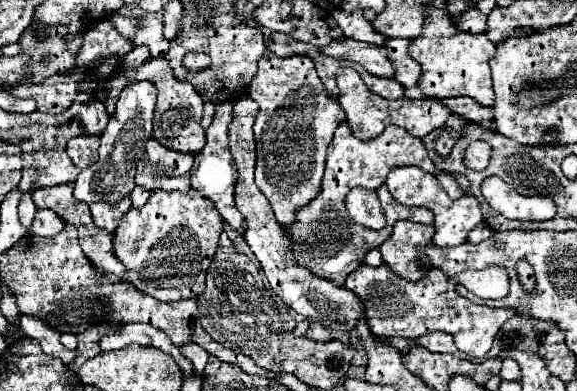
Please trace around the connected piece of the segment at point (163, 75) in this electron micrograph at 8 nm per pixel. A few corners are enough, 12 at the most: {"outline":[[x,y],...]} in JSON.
{"outline":[[166,59],[114,71],[106,91],[116,99],[134,81],[158,89],[152,137],[172,151],[196,155],[206,145],[202,97],[172,75]]}

